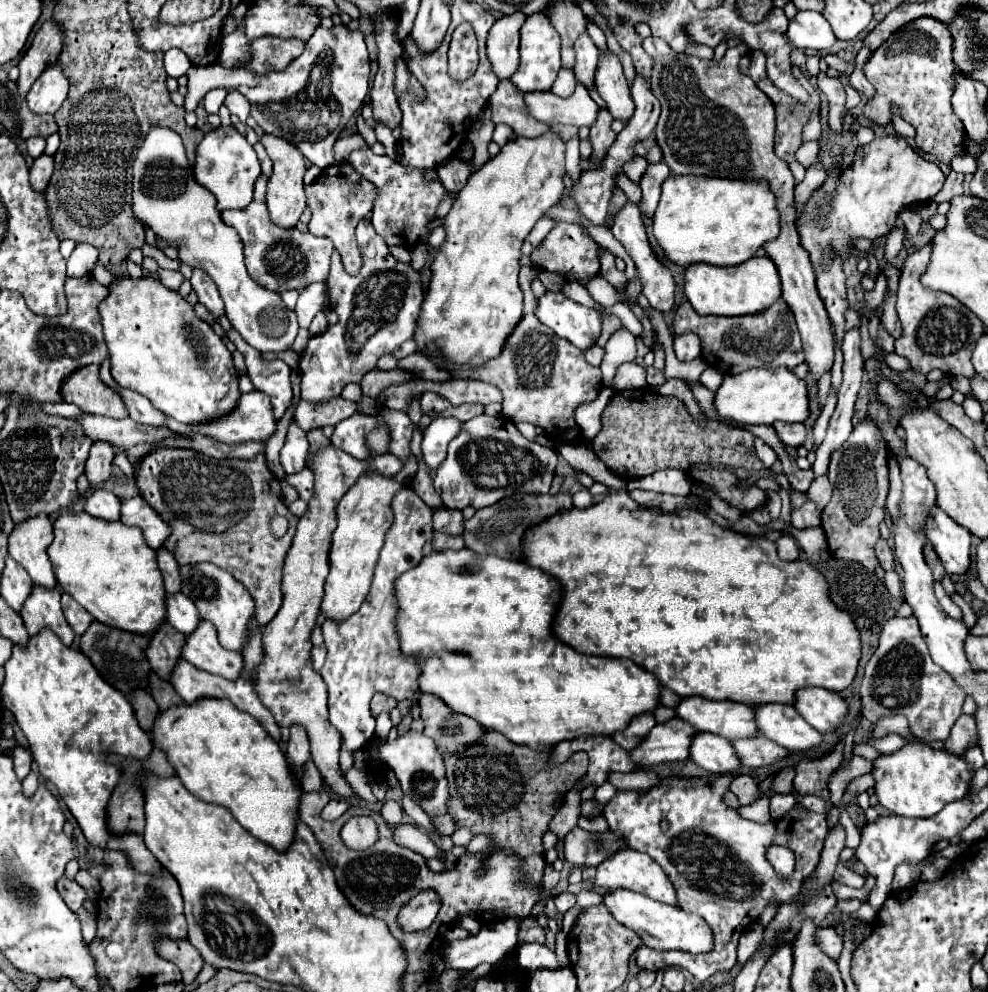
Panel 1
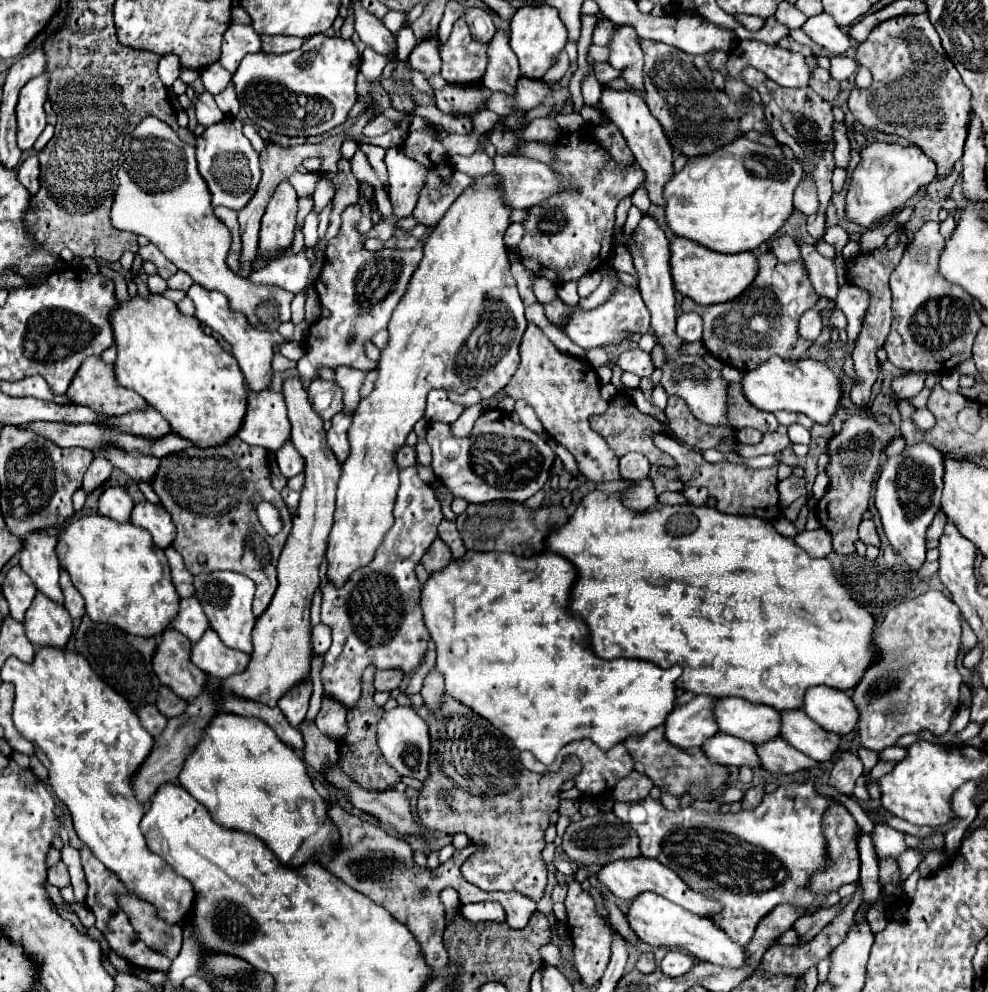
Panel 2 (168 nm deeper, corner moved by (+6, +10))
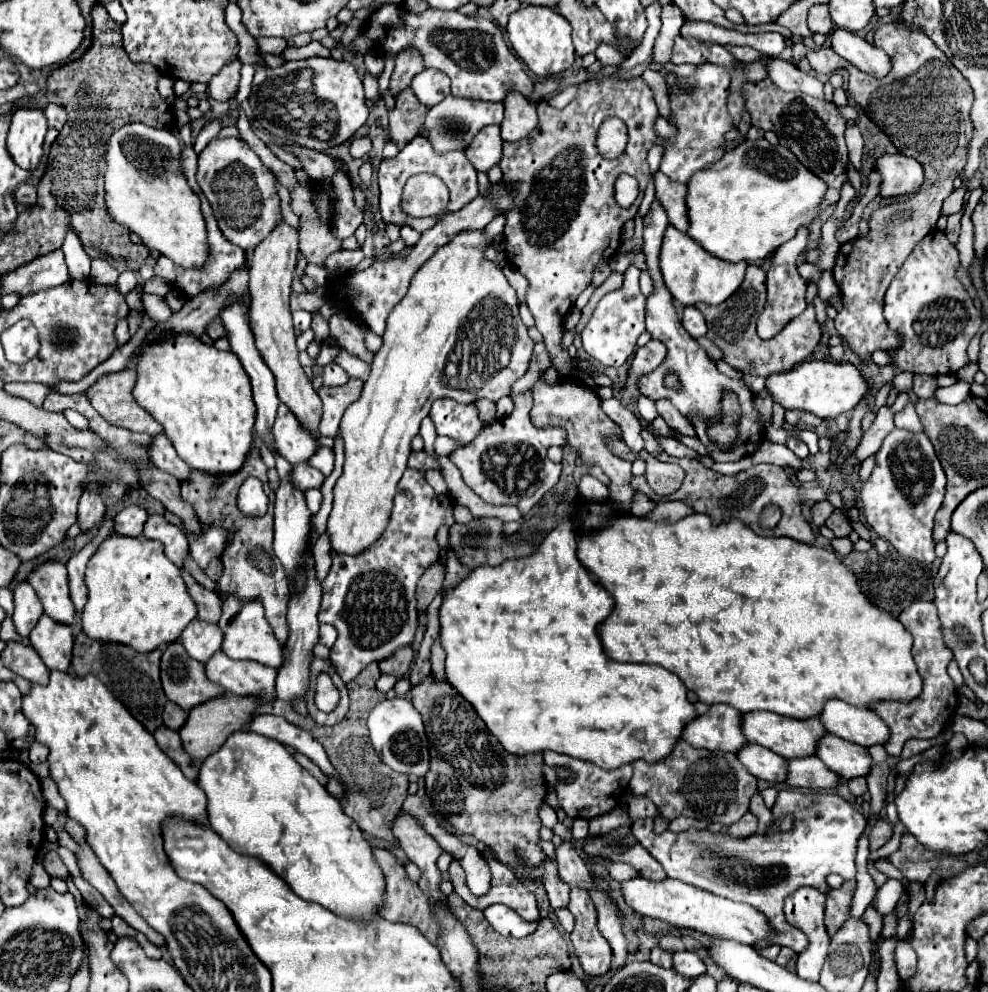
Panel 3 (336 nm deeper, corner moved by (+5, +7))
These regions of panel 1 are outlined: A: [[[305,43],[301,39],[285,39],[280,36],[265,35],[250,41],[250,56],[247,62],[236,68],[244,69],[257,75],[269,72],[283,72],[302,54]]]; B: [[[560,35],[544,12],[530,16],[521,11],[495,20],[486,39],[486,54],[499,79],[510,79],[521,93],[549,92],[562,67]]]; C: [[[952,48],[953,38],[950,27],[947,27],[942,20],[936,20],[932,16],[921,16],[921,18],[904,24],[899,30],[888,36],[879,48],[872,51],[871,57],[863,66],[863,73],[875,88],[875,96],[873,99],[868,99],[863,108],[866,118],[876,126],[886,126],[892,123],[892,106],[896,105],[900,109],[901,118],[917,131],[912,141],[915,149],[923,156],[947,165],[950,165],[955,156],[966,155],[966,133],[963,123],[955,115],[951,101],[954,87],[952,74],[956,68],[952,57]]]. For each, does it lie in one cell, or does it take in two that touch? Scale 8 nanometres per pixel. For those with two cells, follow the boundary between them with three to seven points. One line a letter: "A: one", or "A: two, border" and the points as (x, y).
A: one
B: two, border (527, 16), (519, 28), (519, 61), (510, 78)
C: one

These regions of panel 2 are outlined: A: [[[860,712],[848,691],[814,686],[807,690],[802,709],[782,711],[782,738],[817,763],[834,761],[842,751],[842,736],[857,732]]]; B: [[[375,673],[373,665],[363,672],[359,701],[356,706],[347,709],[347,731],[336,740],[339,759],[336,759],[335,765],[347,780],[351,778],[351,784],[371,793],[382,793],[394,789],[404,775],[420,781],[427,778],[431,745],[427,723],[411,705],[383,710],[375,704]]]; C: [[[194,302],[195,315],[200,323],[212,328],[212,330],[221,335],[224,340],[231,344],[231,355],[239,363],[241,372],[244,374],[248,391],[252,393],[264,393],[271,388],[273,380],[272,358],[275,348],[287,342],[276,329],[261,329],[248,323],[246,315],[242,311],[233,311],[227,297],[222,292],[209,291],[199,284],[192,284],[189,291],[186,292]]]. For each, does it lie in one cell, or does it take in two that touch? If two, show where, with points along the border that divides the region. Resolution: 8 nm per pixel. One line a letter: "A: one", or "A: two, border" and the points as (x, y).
A: two, border (802, 708), (824, 729), (838, 733), (841, 737)
B: two, border (384, 710), (375, 726), (376, 743), (384, 759), (402, 775)
C: one

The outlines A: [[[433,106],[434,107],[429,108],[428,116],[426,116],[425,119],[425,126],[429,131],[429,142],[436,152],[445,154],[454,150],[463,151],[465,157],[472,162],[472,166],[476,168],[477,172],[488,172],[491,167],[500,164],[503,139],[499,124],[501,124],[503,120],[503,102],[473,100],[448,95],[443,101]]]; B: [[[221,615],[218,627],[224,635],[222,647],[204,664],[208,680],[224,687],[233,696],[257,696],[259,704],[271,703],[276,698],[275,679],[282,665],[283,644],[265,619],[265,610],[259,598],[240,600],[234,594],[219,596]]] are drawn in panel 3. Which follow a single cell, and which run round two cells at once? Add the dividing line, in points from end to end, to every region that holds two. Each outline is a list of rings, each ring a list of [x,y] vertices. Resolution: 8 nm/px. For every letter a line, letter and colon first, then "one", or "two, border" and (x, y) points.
A: two, border (498, 125), (492, 123), (484, 126), (461, 150)
B: two, border (220, 650), (223, 650), (231, 658), (250, 659), (262, 664), (268, 664), (277, 669)

